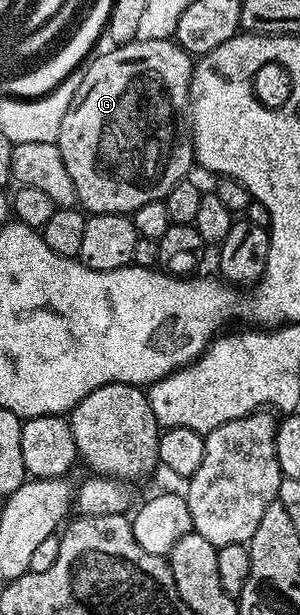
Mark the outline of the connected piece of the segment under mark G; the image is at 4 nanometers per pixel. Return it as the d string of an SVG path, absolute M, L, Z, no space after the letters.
M137 38L130 43L119 43L109 49L111 51L106 51L103 55L98 56L95 54L89 60L89 63L91 62L90 68L87 69L82 84L76 87L73 92L68 113L64 113L64 121L60 121L57 145L60 149L60 157L64 157L64 166L72 177L72 185L76 185L78 203L90 215L130 215L136 209L140 209L140 205L148 205L148 201L165 200L166 195L172 189L172 185L176 185L180 180L187 178L191 174L190 166L192 168L195 166L192 124L188 114L190 109L190 82L194 76L195 60L183 47L178 46L173 38L157 39L156 41Z

